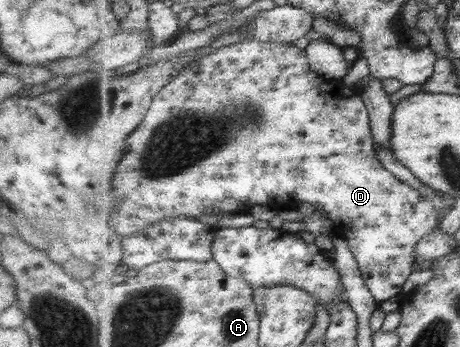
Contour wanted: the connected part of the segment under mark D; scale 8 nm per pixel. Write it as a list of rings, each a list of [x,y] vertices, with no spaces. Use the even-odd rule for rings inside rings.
[[[243,41],[236,42],[235,44],[230,44],[228,46],[223,46],[221,48],[216,49],[212,54],[208,54],[207,56],[201,57],[198,61],[194,61],[194,63],[190,63],[186,69],[184,69],[183,73],[180,76],[177,76],[168,86],[165,86],[160,94],[153,100],[151,109],[148,111],[148,114],[145,116],[144,122],[140,124],[140,127],[130,135],[128,139],[128,153],[124,155],[124,161],[120,163],[120,167],[116,169],[116,174],[114,174],[114,181],[112,181],[112,189],[114,189],[114,203],[112,203],[112,215],[108,217],[108,215],[101,215],[101,219],[111,220],[111,225],[118,231],[120,236],[128,237],[136,234],[136,232],[140,232],[142,230],[146,230],[146,228],[159,223],[160,221],[168,221],[170,219],[175,219],[176,217],[185,217],[197,219],[200,214],[205,213],[213,213],[216,216],[226,216],[226,215],[242,215],[242,214],[250,214],[250,209],[254,207],[254,205],[262,205],[268,206],[270,209],[278,211],[280,209],[292,209],[292,207],[296,207],[296,203],[310,203],[315,207],[315,210],[324,211],[330,219],[335,224],[335,230],[337,235],[345,235],[346,239],[348,239],[350,249],[353,251],[355,258],[359,261],[358,265],[364,274],[364,280],[366,280],[366,284],[374,294],[374,299],[378,301],[378,303],[382,303],[384,300],[393,299],[394,295],[398,295],[401,293],[402,285],[410,279],[410,275],[412,275],[412,271],[414,270],[414,263],[416,263],[416,245],[426,237],[426,235],[432,233],[434,229],[438,228],[440,217],[438,217],[438,212],[435,209],[434,201],[430,199],[430,197],[424,197],[421,195],[421,191],[418,189],[414,189],[414,187],[410,187],[410,185],[406,184],[399,177],[396,177],[394,173],[388,171],[387,168],[384,167],[384,164],[380,162],[379,155],[377,155],[377,144],[375,143],[375,137],[373,136],[372,126],[371,126],[371,113],[367,108],[367,103],[365,103],[364,97],[362,93],[357,92],[353,87],[343,85],[343,82],[338,79],[328,80],[323,76],[320,76],[318,73],[311,71],[311,67],[309,64],[309,59],[306,53],[306,50],[299,49],[294,46],[294,44],[288,43],[266,43],[266,41]]]

